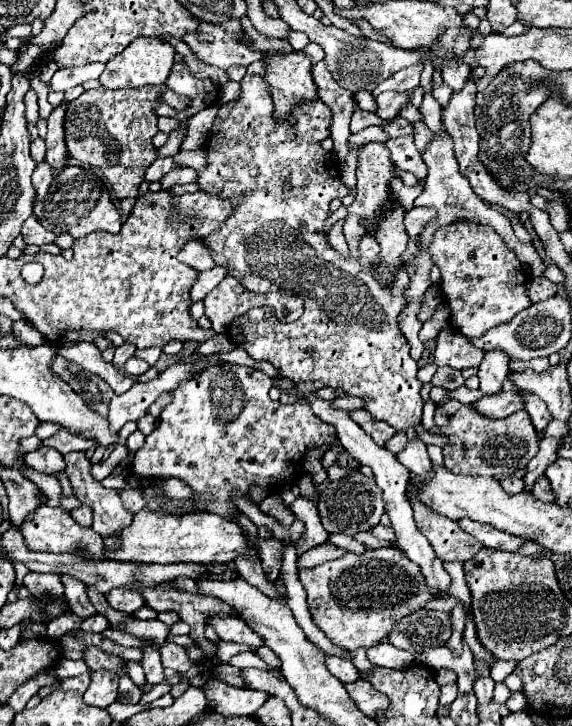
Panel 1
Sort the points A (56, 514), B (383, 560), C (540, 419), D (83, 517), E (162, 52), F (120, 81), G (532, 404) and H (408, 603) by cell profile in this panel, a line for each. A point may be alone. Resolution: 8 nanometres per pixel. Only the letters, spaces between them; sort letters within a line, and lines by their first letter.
A
B H
C G
D
E F

